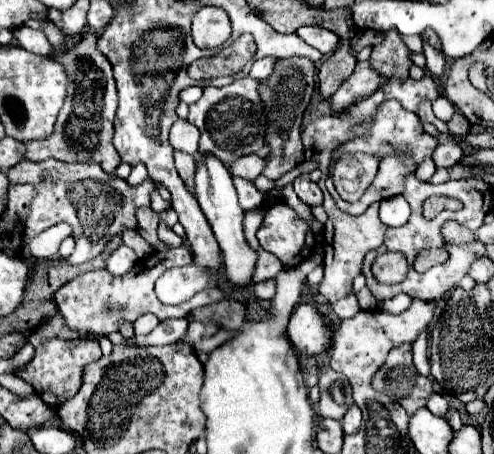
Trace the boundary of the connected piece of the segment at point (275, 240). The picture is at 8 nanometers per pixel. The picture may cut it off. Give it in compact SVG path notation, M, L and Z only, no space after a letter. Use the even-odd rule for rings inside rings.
M284 202L268 208L256 236L260 246L280 258L286 268L304 262L314 248L314 234Z

